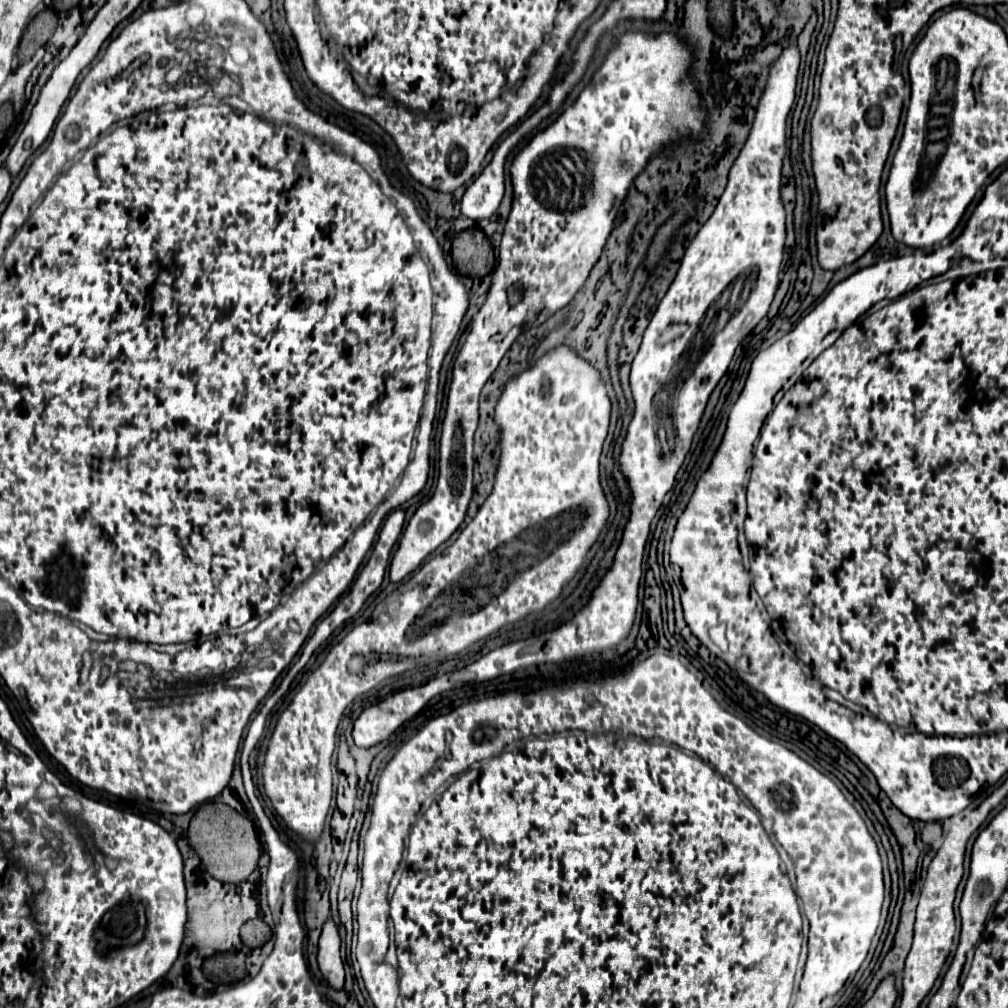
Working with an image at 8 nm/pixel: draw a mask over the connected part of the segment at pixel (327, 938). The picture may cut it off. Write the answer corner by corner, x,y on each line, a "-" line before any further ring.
326,920
318,944
318,966
332,988
344,986
344,964
340,958
340,932
334,920

